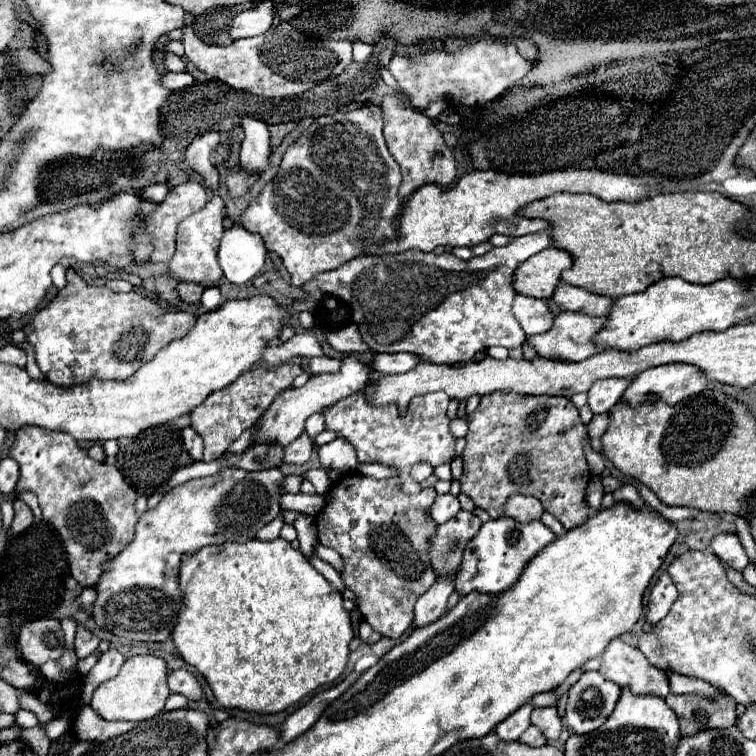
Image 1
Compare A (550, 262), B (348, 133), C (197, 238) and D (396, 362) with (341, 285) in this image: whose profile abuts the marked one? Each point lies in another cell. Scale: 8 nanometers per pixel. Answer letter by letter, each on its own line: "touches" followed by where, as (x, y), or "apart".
A: touches (523, 262)
B: touches (335, 268)
C: apart
D: touches (400, 352)

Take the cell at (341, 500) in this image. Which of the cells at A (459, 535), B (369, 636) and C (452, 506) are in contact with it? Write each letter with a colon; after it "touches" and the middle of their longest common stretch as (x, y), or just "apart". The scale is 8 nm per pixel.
A: touches (430, 551)
B: touches (372, 628)
C: touches (429, 511)

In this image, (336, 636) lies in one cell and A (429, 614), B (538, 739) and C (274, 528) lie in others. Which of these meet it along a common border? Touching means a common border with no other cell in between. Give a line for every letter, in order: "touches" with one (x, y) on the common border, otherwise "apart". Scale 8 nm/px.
A: apart
B: apart
C: touches (267, 539)

